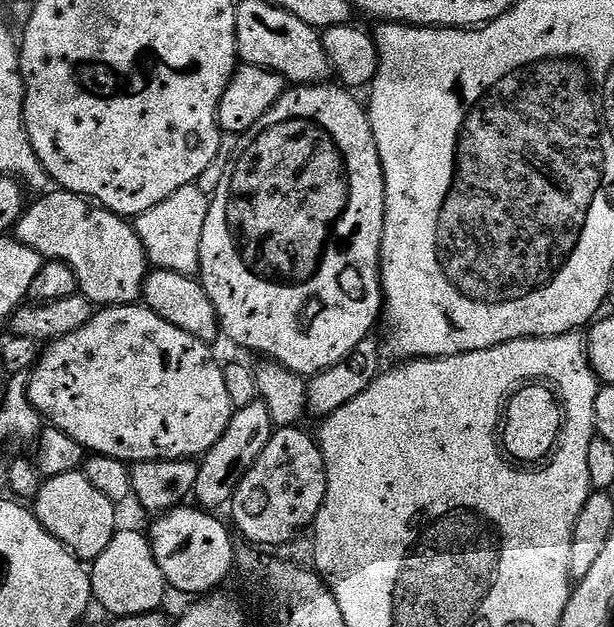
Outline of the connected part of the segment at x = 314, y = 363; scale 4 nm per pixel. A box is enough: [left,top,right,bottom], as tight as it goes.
[198,84,385,376]

